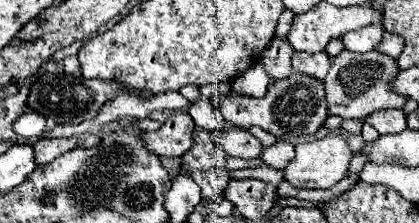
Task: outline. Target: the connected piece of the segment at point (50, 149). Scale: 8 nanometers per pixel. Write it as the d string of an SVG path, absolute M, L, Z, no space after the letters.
M85 133L81 137L69 137L69 139L65 139L65 137L63 139L39 139L33 143L35 163L37 163L37 167L47 165L55 157L59 157L71 149L77 149L77 147L89 149L89 147L95 147L95 143L99 143L99 137L95 137L91 133Z

